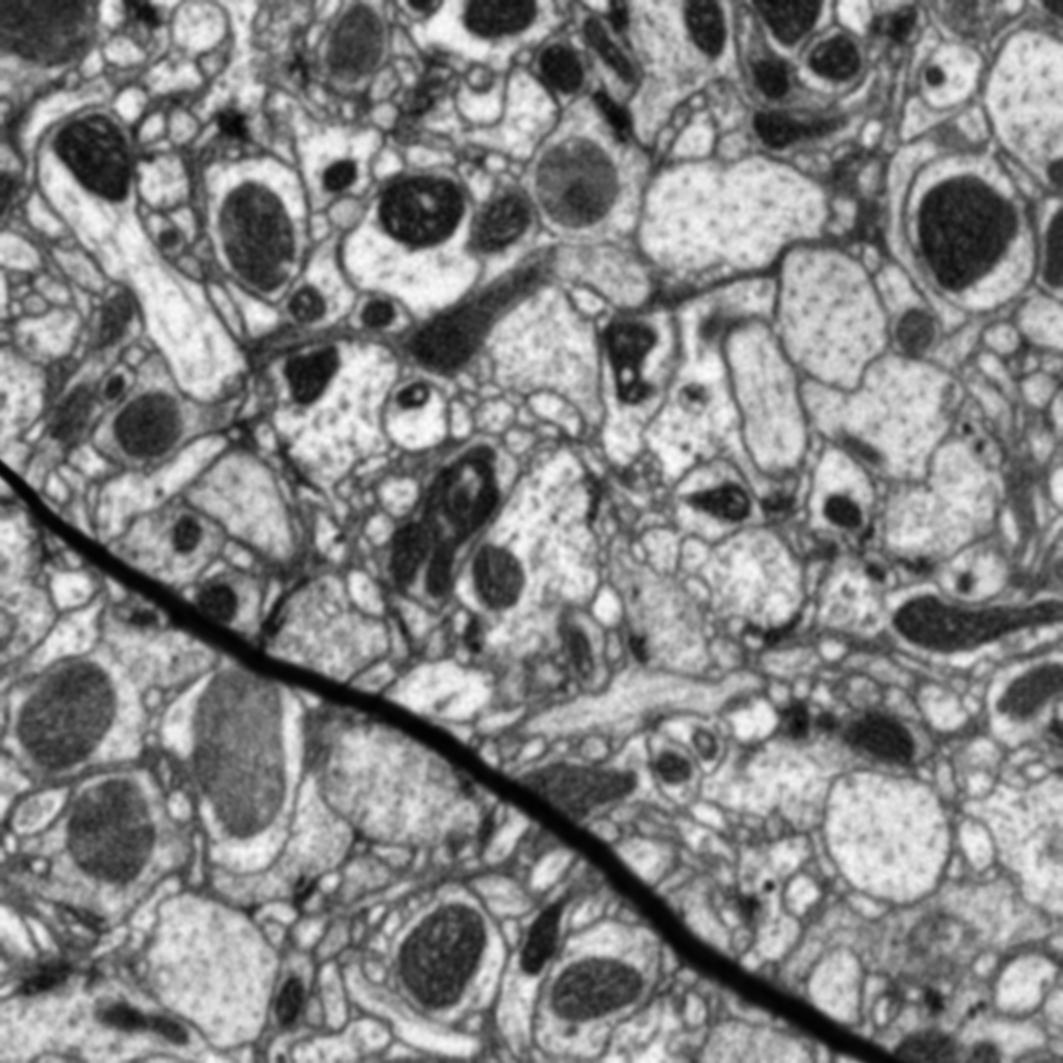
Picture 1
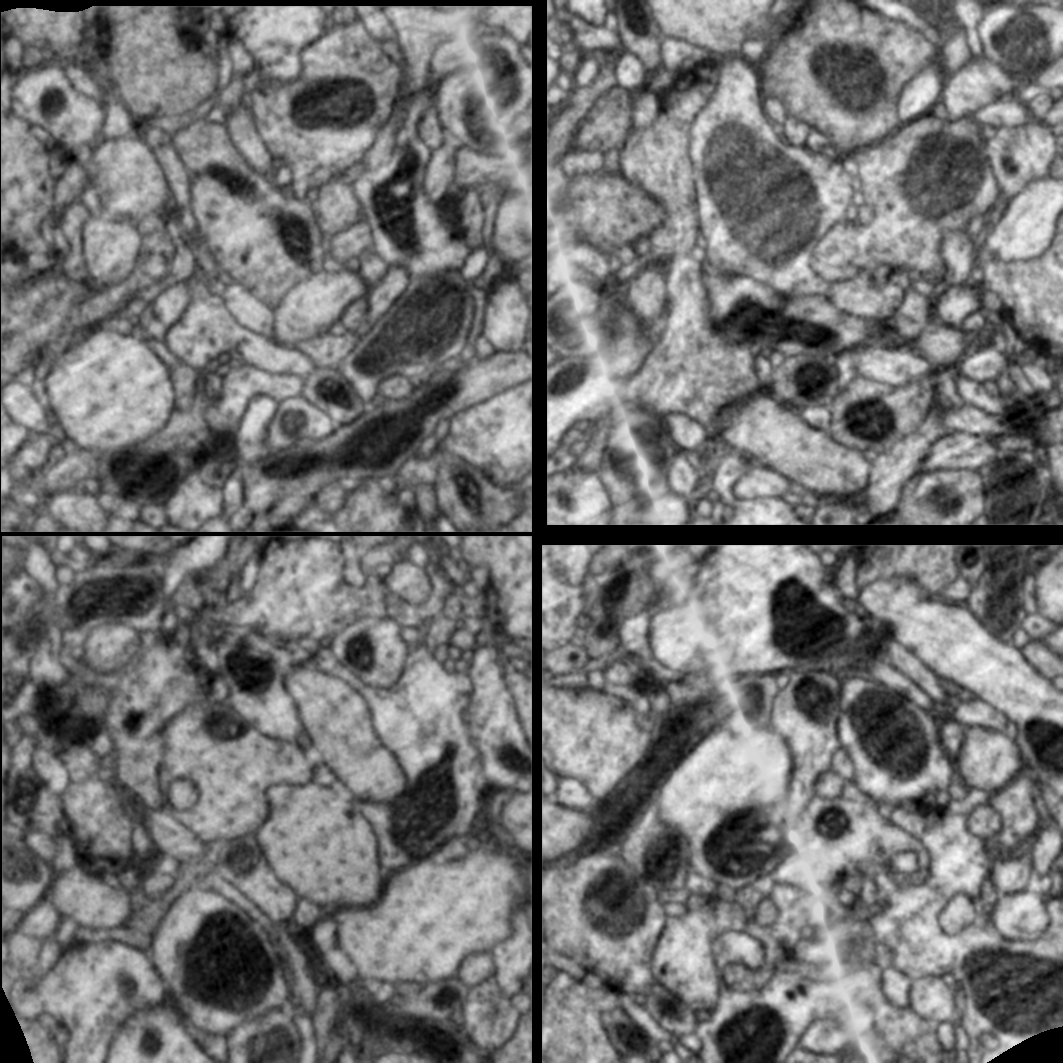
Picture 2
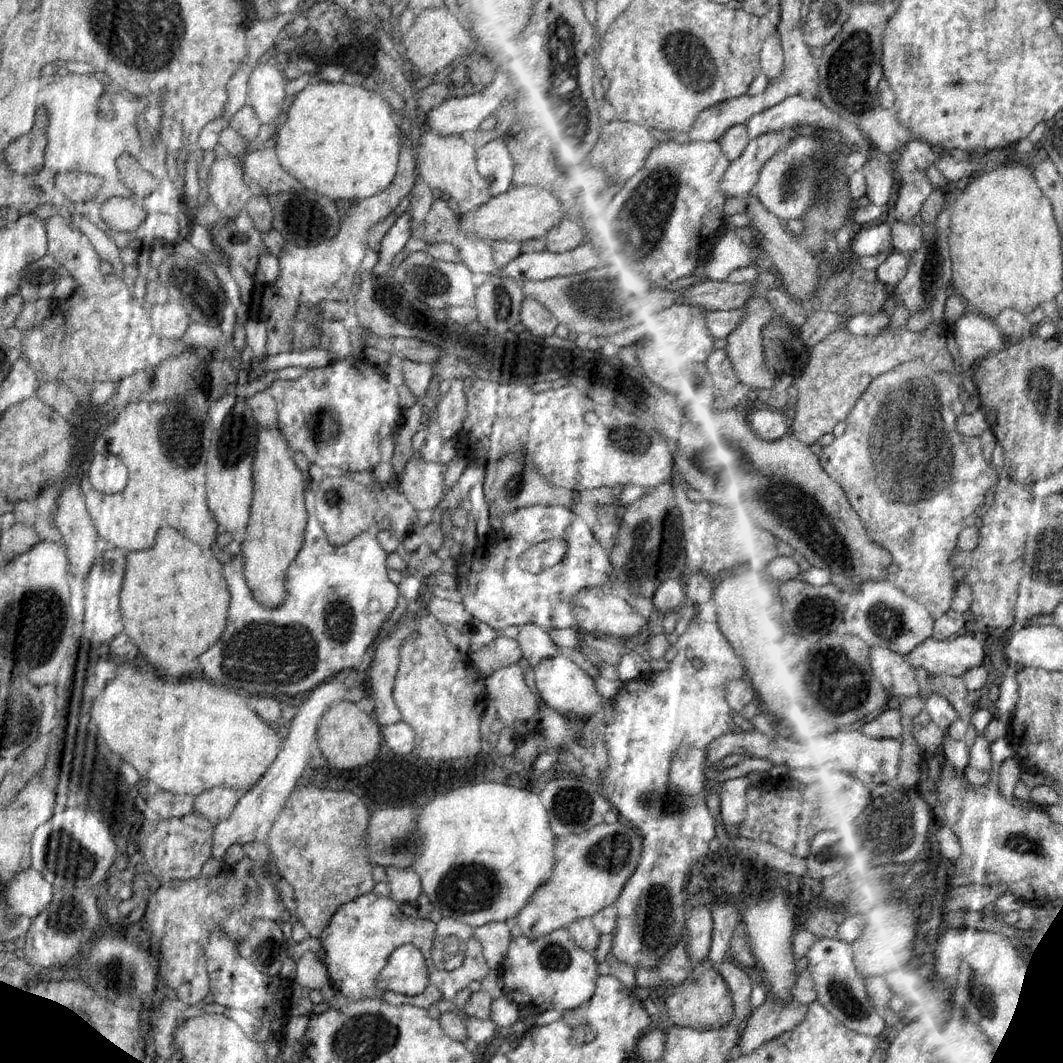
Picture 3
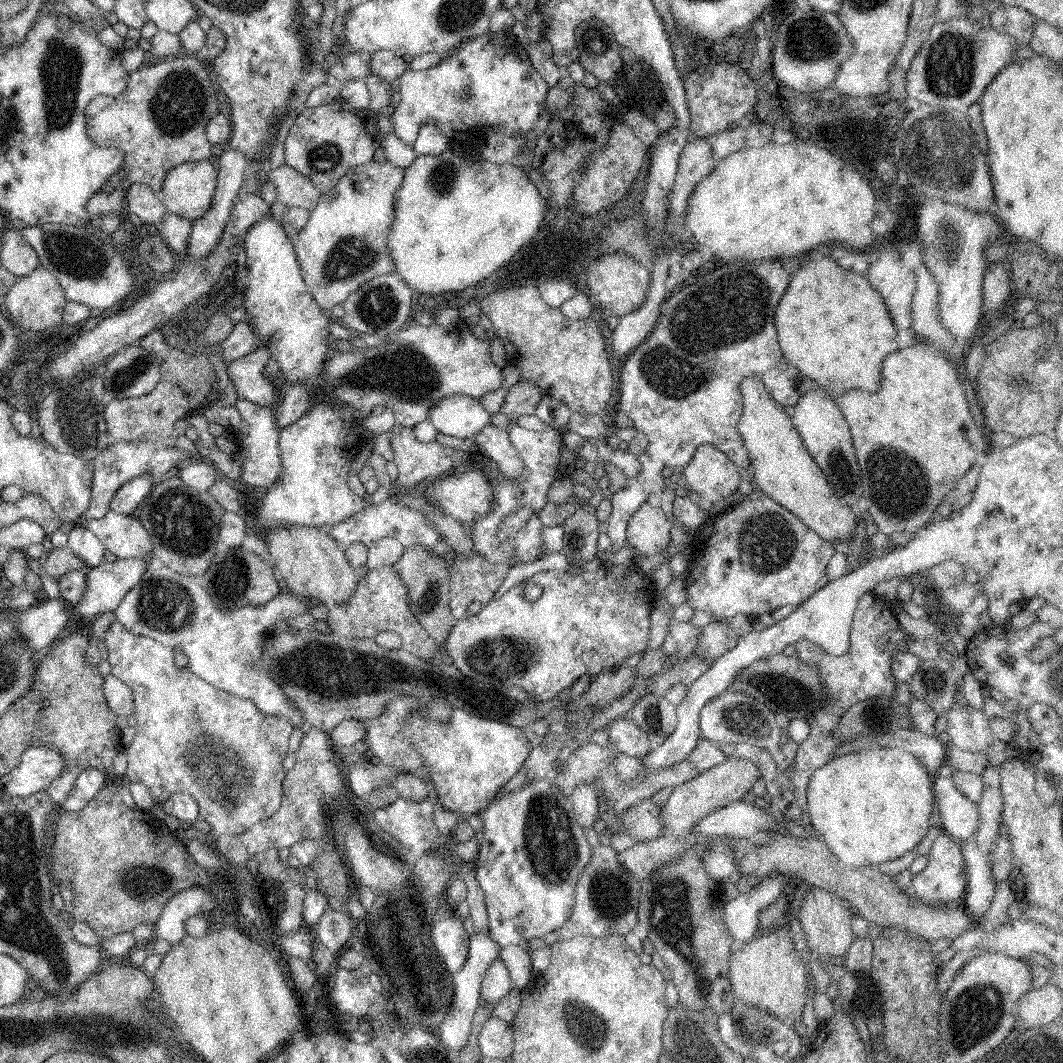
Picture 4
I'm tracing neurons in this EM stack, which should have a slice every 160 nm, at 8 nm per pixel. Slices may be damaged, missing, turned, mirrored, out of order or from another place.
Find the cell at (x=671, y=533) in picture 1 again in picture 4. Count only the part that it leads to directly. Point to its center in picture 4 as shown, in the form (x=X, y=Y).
(x=648, y=532)

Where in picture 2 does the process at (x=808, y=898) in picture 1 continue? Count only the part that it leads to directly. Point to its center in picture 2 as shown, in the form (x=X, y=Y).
(x=167, y=306)

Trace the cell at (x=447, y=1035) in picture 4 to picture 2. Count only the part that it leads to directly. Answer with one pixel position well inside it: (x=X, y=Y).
(x=438, y=176)

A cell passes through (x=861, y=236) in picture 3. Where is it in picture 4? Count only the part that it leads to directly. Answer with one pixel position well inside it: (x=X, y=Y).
(x=334, y=928)

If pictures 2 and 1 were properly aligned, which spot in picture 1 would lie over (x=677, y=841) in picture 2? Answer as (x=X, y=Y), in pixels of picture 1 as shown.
(x=493, y=222)

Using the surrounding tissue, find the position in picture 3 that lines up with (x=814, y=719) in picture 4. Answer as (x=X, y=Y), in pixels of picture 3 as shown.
(x=360, y=248)

